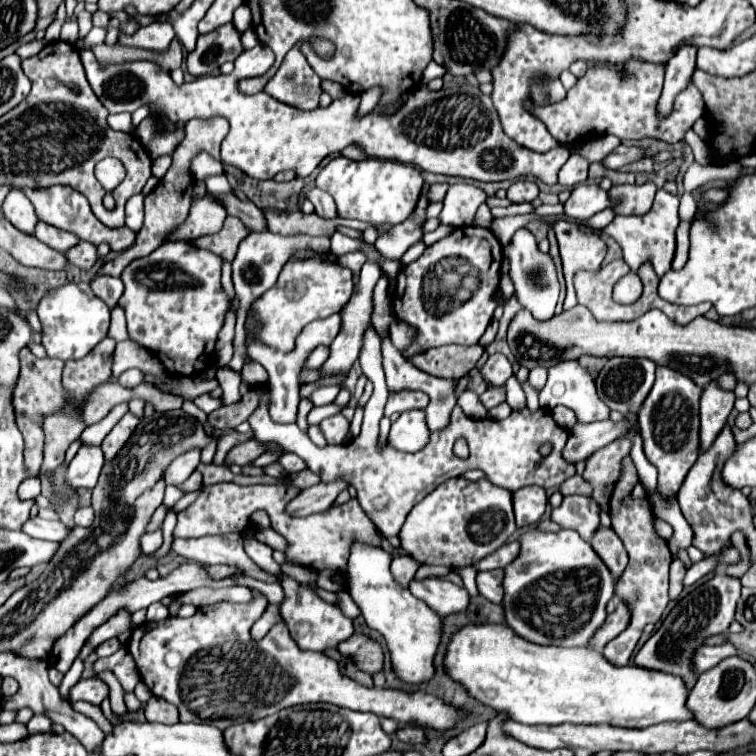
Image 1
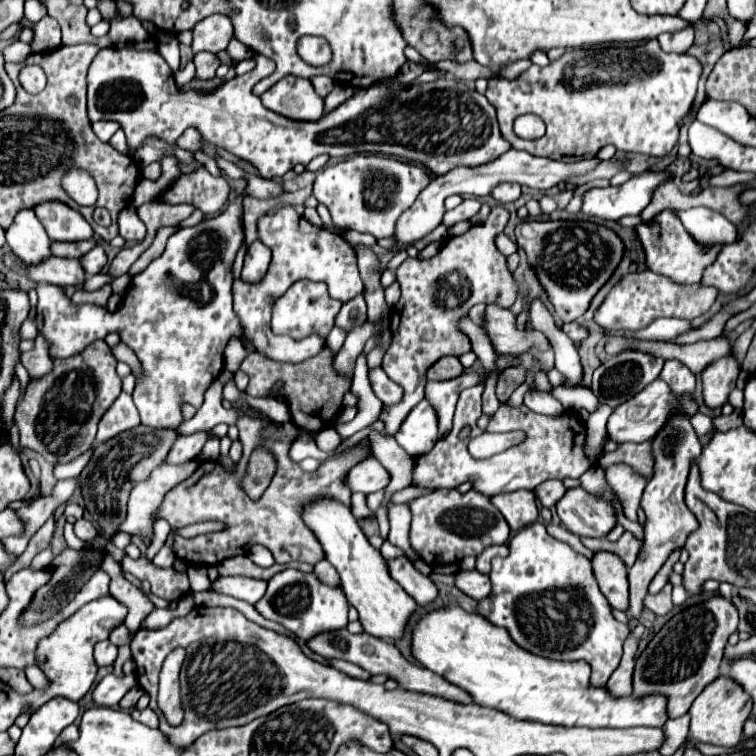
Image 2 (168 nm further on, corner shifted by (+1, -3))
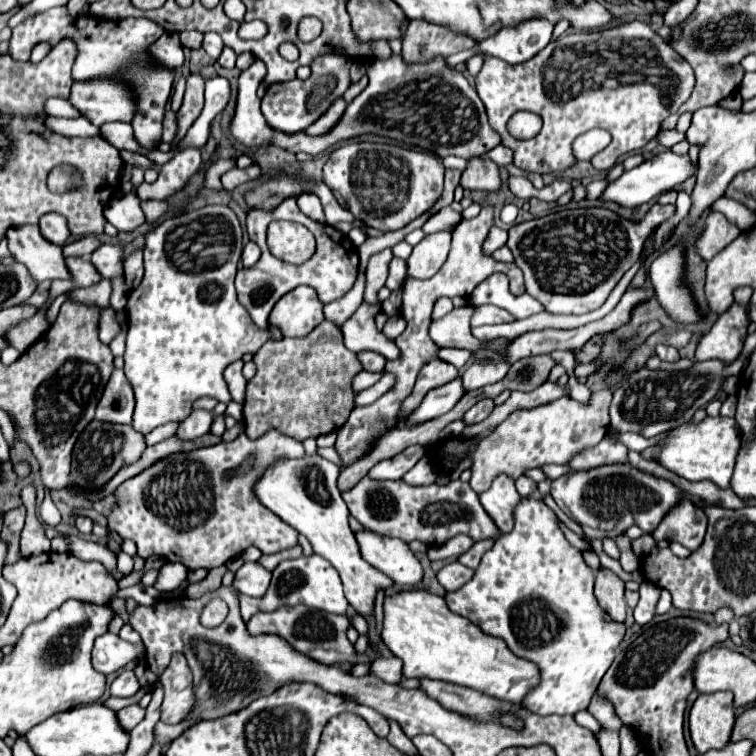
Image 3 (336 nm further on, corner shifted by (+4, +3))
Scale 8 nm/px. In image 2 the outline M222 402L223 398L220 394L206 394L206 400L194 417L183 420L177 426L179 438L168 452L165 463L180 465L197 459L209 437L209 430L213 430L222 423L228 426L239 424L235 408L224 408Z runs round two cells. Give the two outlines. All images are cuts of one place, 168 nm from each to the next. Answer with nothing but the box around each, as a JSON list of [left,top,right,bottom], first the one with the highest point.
[[177,394,238,437],[164,431,209,465]]

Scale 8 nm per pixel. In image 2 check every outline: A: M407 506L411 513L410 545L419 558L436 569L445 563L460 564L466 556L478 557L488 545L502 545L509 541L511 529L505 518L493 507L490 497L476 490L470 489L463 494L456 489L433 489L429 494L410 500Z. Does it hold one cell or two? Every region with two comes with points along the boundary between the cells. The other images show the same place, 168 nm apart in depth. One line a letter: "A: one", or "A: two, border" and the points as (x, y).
A: one

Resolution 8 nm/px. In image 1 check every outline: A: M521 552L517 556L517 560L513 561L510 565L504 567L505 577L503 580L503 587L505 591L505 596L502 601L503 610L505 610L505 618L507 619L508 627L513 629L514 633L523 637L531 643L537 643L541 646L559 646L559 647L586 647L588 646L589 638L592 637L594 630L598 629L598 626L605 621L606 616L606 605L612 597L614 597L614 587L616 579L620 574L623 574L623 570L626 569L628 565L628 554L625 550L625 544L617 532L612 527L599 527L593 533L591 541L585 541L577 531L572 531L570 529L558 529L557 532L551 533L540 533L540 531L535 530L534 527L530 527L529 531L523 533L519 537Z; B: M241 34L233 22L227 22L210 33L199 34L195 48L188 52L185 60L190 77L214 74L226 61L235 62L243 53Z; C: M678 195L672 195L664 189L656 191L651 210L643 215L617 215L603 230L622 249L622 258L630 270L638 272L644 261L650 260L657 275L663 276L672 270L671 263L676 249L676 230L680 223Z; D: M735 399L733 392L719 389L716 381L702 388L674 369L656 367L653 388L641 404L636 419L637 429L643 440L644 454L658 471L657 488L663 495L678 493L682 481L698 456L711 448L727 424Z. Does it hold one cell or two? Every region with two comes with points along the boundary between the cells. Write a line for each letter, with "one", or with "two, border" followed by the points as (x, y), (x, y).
A: two, border (590, 542), (594, 552), (612, 572), (612, 576), (615, 579)
B: one
C: one
D: two, border (702, 388), (699, 399), (699, 455)

